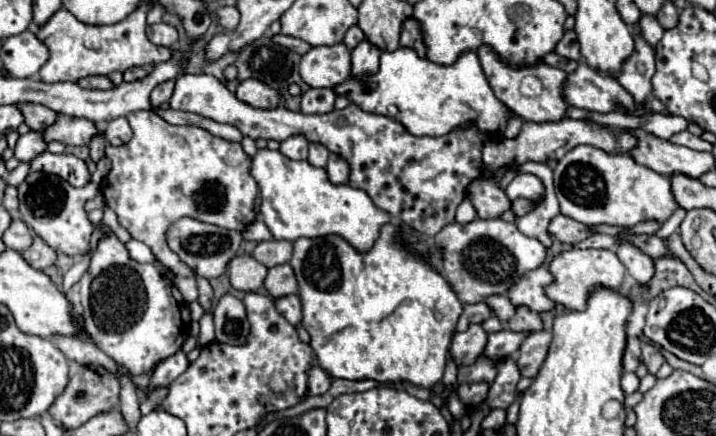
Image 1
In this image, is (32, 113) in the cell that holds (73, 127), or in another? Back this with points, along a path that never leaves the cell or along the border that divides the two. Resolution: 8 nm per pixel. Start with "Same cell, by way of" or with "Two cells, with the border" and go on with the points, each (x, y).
Two cells, with the border (41, 133), (43, 130), (45, 130), (47, 126), (51, 126), (51, 124), (53, 124), (54, 119), (57, 117), (57, 113)

